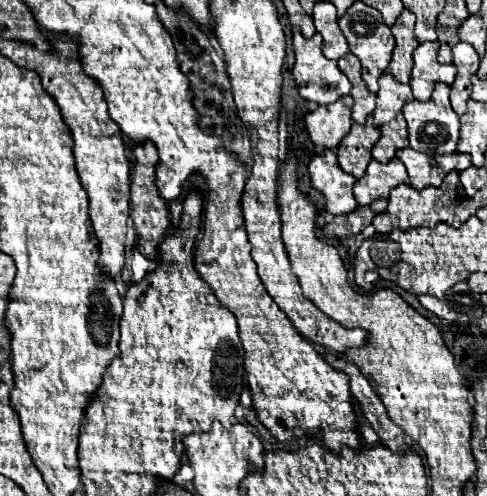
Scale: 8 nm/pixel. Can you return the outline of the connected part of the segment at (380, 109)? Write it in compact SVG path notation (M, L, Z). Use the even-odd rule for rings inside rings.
M380 76L380 90L378 90L376 110L374 110L374 126L382 126L398 116L406 102L410 102L412 90L410 84L400 84L392 76Z

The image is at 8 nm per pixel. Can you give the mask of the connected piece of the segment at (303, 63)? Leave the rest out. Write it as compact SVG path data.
M292 28L294 34L294 54L296 54L296 64L294 64L294 80L298 86L298 92L302 98L316 102L316 104L332 104L336 102L340 96L350 92L350 80L346 80L346 76L342 76L342 72L338 72L338 64L334 60L328 60L322 54L322 36L316 32L312 38L304 38L300 34L300 28Z

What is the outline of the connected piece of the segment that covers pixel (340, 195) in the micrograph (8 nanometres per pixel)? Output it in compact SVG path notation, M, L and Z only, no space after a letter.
M324 150L322 154L316 154L310 164L310 178L312 186L318 188L326 198L326 210L330 214L348 214L358 208L358 202L352 194L356 178L348 172L342 172L338 168L336 154L332 150Z

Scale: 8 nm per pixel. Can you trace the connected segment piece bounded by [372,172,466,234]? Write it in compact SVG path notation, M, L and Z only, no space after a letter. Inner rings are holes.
M450 172L450 176L446 176L446 180L442 180L442 184L438 188L410 188L410 184L400 184L396 186L390 196L388 196L388 208L384 212L380 212L378 216L374 216L374 228L376 232L390 232L390 230L410 230L410 228L418 228L418 226L426 226L426 228L434 228L440 222L448 222L450 216L454 216L454 210L458 204L462 204L462 200L466 200L466 192L462 192L462 182L460 182L460 172Z

